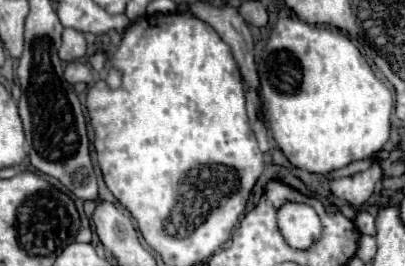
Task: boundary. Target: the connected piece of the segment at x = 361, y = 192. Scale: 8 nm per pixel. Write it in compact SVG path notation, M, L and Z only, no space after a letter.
M373 164L371 168L367 168L363 172L357 172L353 176L331 180L329 190L331 190L333 196L349 202L353 208L359 208L369 200L369 196L375 190L375 182L379 182L381 176L383 176L381 166Z

